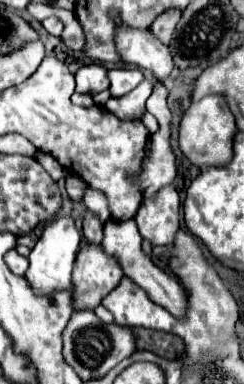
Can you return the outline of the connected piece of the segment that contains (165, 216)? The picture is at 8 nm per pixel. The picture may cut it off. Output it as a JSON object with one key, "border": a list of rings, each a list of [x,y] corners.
{"border":[[[161,187],[161,191],[153,199],[143,199],[141,207],[135,215],[135,223],[139,227],[141,237],[149,239],[151,245],[167,245],[173,241],[177,229],[179,229],[179,195],[175,187]]]}

